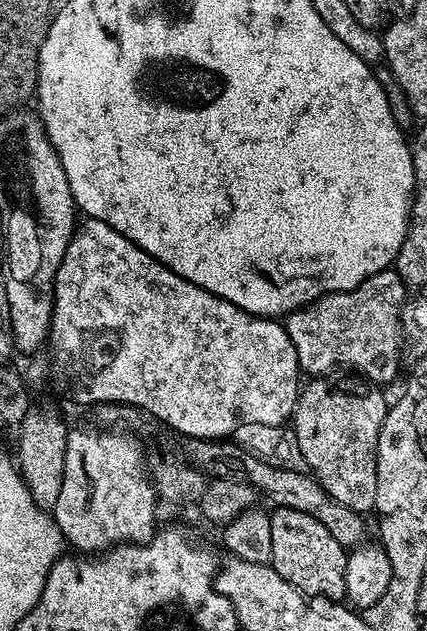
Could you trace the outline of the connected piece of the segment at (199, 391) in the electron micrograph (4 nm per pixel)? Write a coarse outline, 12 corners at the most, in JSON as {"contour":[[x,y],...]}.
{"contour":[[85,219],[53,369],[185,439],[284,425],[295,343]]}

